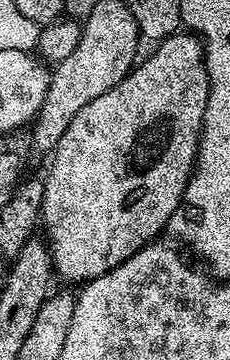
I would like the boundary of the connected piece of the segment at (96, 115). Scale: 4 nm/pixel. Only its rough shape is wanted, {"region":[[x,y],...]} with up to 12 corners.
{"region":[[173,33],[73,116],[41,222],[86,284],[166,231],[209,100]]}

